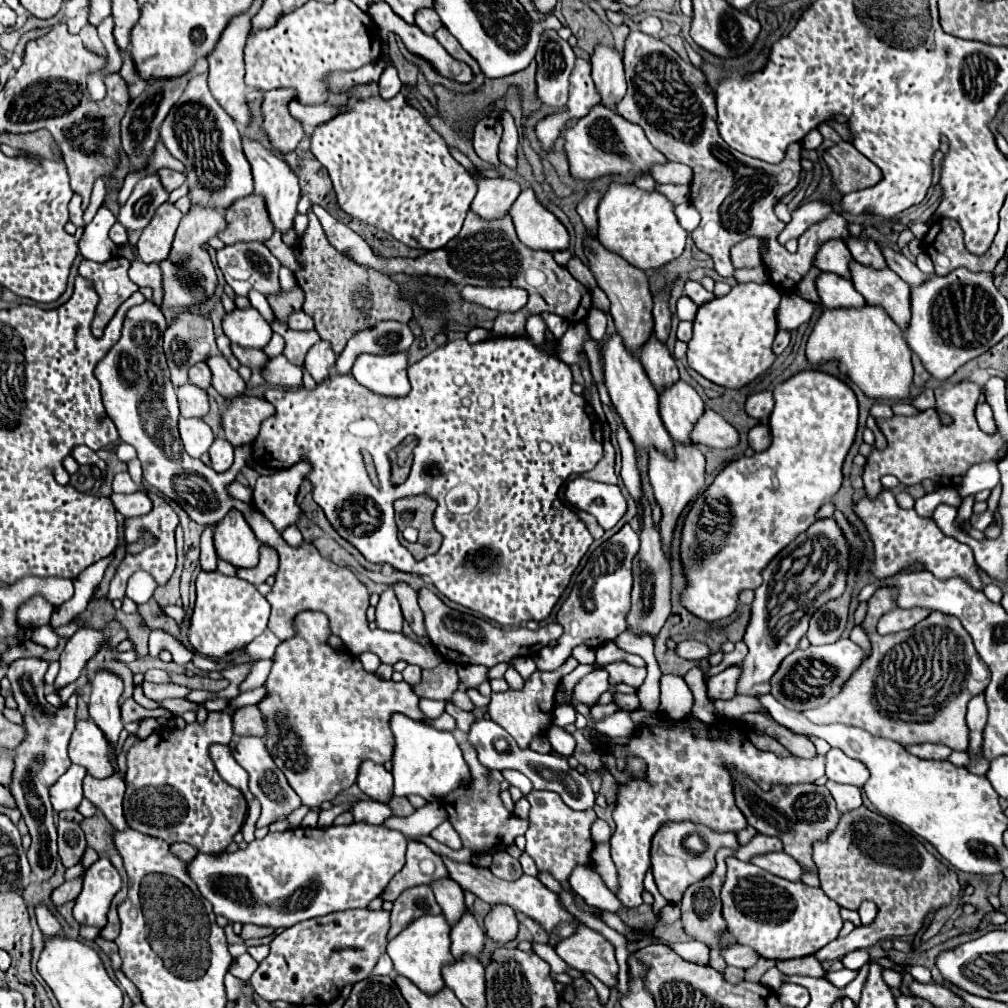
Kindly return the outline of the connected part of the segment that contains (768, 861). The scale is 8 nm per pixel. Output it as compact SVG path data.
M784 852L762 854L758 858L752 858L752 864L772 872L774 876L782 876L782 878L792 880L792 882L800 882L802 880L802 868L800 868L800 864L794 858L790 858L788 854L784 854Z

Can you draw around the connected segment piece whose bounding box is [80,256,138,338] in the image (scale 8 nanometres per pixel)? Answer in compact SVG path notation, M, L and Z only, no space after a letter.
M118 258L118 264L98 264L104 268L98 270L80 270L82 276L90 278L94 282L94 288L100 296L96 318L92 322L92 334L96 338L102 336L106 324L116 314L118 306L138 290L138 286L128 278L130 262L126 258Z

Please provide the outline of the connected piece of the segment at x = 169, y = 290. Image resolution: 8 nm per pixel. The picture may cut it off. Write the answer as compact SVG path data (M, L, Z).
M192 206L190 212L180 220L180 226L176 230L172 250L164 262L160 262L162 276L164 276L164 300L162 306L168 308L180 308L186 310L192 304L206 302L210 296L214 296L218 286L216 268L212 264L212 258L206 250L206 244L210 238L218 236L226 228L224 214L212 210L212 208L200 208Z

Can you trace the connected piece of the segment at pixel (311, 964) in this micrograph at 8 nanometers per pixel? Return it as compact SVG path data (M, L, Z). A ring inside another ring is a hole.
M360 908L360 910L344 910L340 914L328 914L324 918L312 918L308 922L298 922L296 926L286 928L270 942L270 954L260 962L256 972L250 978L250 984L258 996L268 1002L284 1000L290 1004L328 1004L332 998L338 998L346 984L356 984L368 978L378 962L378 958L386 952L388 946L388 930L390 930L390 912Z

